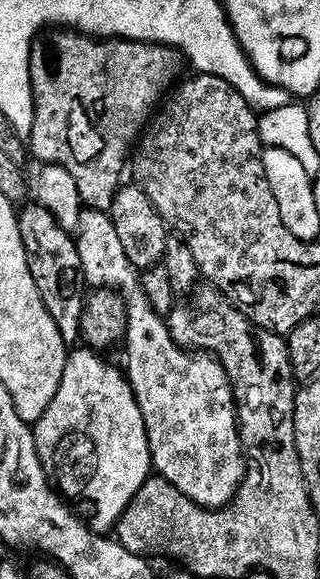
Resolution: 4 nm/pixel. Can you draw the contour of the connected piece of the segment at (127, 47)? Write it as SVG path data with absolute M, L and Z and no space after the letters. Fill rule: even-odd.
M77 32L51 34L54 35L47 40L46 46L42 40L35 41L30 52L34 127L28 139L29 153L33 157L35 154L39 163L50 163L67 169L76 180L83 207L113 211L114 201L124 182L122 173L125 170L127 173L136 143L141 139L164 95L183 77L184 55L173 46L161 46L155 42L103 40Z

